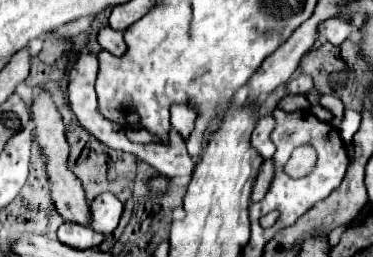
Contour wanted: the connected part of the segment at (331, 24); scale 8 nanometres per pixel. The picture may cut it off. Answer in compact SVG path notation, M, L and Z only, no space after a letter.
M333 17L333 19L327 19L319 25L319 35L323 35L333 45L341 45L353 33L353 29L355 27L351 27L345 19Z

